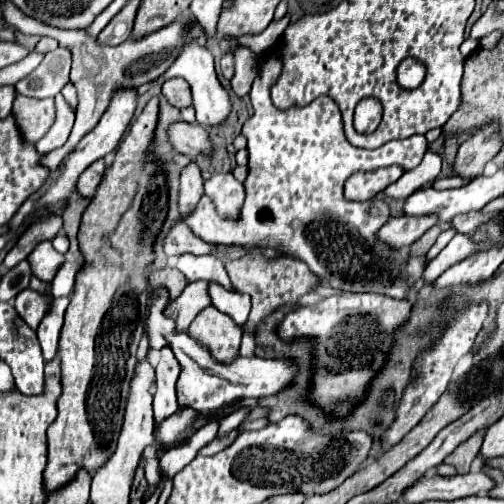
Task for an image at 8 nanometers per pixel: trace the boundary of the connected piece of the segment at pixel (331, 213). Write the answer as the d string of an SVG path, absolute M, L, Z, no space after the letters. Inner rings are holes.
M274 49L274 53L266 55L266 59L258 65L258 75L254 79L250 99L254 107L254 115L244 123L242 135L248 139L248 177L244 181L246 187L246 203L242 207L240 221L224 221L218 217L214 205L206 195L202 195L200 203L196 203L192 215L180 217L182 223L188 223L194 235L204 239L206 243L224 243L224 245L246 245L246 247L262 247L276 249L282 255L292 255L308 263L308 267L324 279L330 287L342 291L370 291L384 293L402 299L408 291L406 283L406 253L398 253L388 245L376 239L376 231L388 221L388 205L386 203L352 203L346 201L342 191L344 183L350 175L358 171L376 171L380 167L398 165L404 171L418 167L422 155L428 149L424 135L412 135L412 139L404 141L388 141L380 149L360 149L352 147L344 135L340 109L330 97L318 97L308 107L278 111L270 97L270 89L282 71L282 55Z

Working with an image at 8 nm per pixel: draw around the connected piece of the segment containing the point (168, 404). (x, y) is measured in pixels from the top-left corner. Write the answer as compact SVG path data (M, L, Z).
M170 347L160 349L160 363L156 365L156 395L154 395L154 419L156 425L170 417L176 409L176 381L180 375L180 365Z

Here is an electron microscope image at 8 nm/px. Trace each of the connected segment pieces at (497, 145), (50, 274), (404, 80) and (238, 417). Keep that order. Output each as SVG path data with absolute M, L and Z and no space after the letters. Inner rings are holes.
M486 125L478 129L468 141L464 141L456 153L454 175L462 179L474 179L482 175L484 165L502 149L502 141L498 139L498 125Z
M50 241L38 243L32 249L32 255L28 255L28 263L32 267L32 273L42 279L42 281L52 281L56 271L60 269L60 265L66 261L64 255L56 253Z
M404 59L398 67L398 83L404 85L404 89L412 90L418 87L424 79L424 65L418 59Z
M242 407L232 413L231 415L225 417L220 422L220 427L218 430L218 435L216 438L221 438L228 435L233 429L237 428L245 418L248 413L249 407Z

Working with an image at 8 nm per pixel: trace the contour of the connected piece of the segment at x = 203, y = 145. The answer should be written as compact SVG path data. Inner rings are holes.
M186 121L170 123L168 141L174 151L188 157L196 157L198 153L210 153L212 149L206 129L200 125L190 125Z

